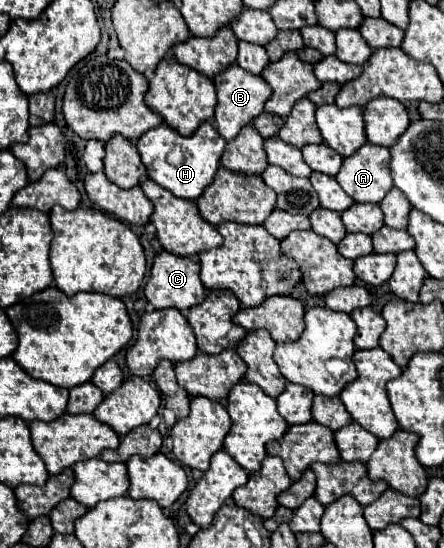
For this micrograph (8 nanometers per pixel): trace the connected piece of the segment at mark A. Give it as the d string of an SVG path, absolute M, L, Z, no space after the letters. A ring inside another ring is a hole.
M365 143L351 157L343 159L343 167L335 179L353 201L381 203L387 191L393 189L387 159L391 157L385 147Z

